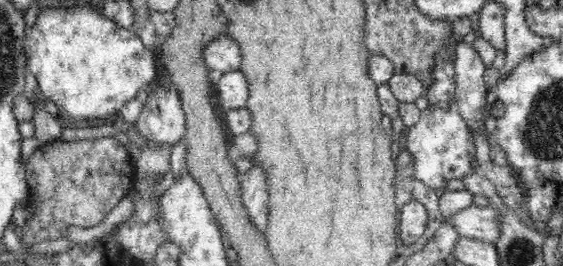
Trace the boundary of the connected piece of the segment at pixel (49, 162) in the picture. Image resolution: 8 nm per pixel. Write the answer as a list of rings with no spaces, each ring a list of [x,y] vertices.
[[[114,136],[44,143],[26,161],[29,195],[38,194],[38,205],[32,219],[17,228],[22,243],[28,249],[42,241],[64,239],[70,225],[84,228],[102,223],[132,189],[134,172],[127,146]]]

